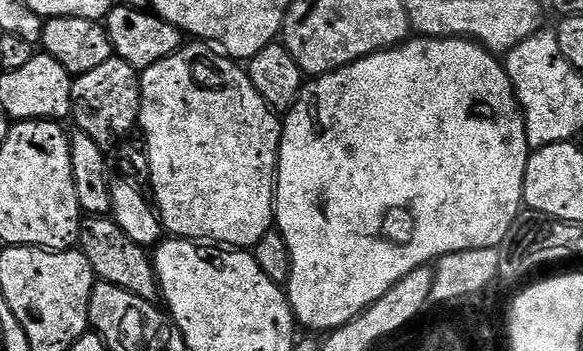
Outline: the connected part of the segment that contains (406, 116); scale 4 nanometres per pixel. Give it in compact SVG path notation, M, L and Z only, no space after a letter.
M418 36L396 45L394 49L372 53L333 73L306 80L297 102L283 117L281 154L277 157L275 182L275 227L289 252L287 296L296 324L300 328L302 325L310 329L310 334L328 335L334 329L351 323L351 319L358 317L364 309L383 299L383 295L387 295L387 291L391 291L399 279L411 275L411 271L459 251L497 249L515 223L518 213L522 212L525 168L530 152L525 120L504 64L488 49L468 37Z

